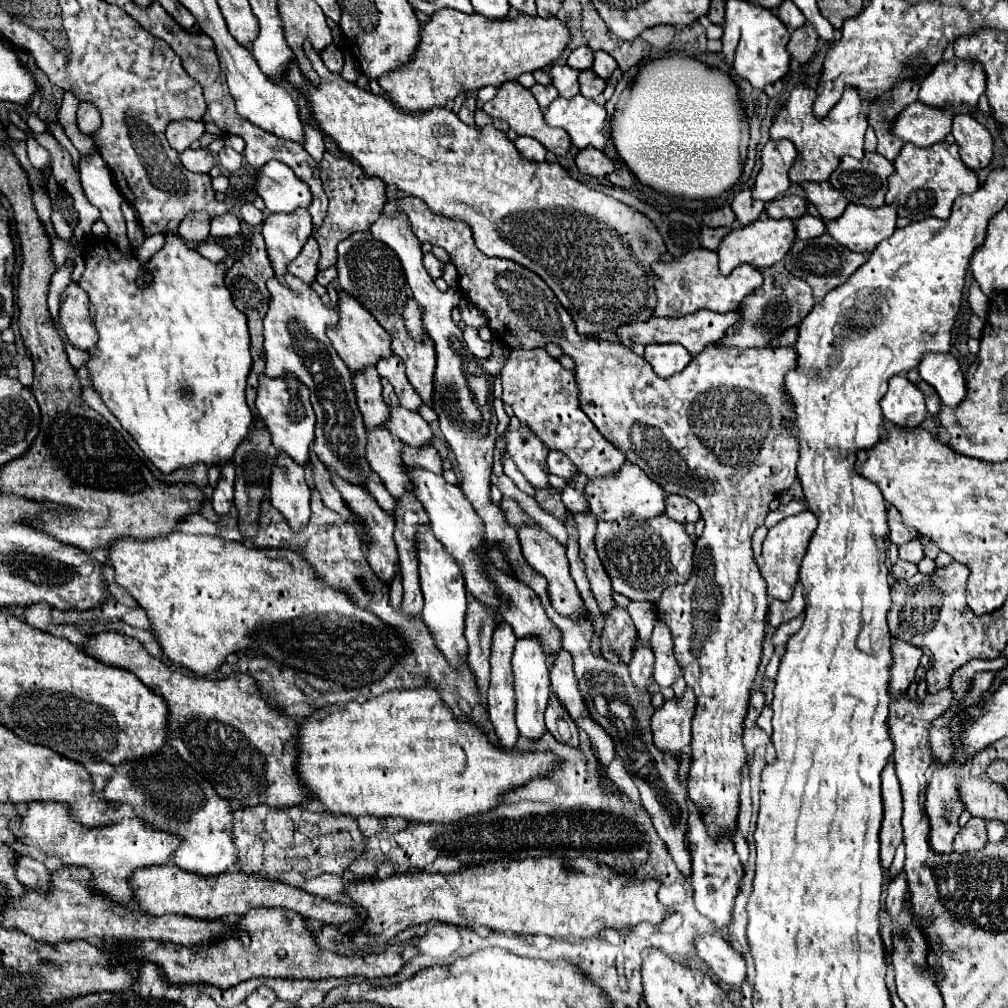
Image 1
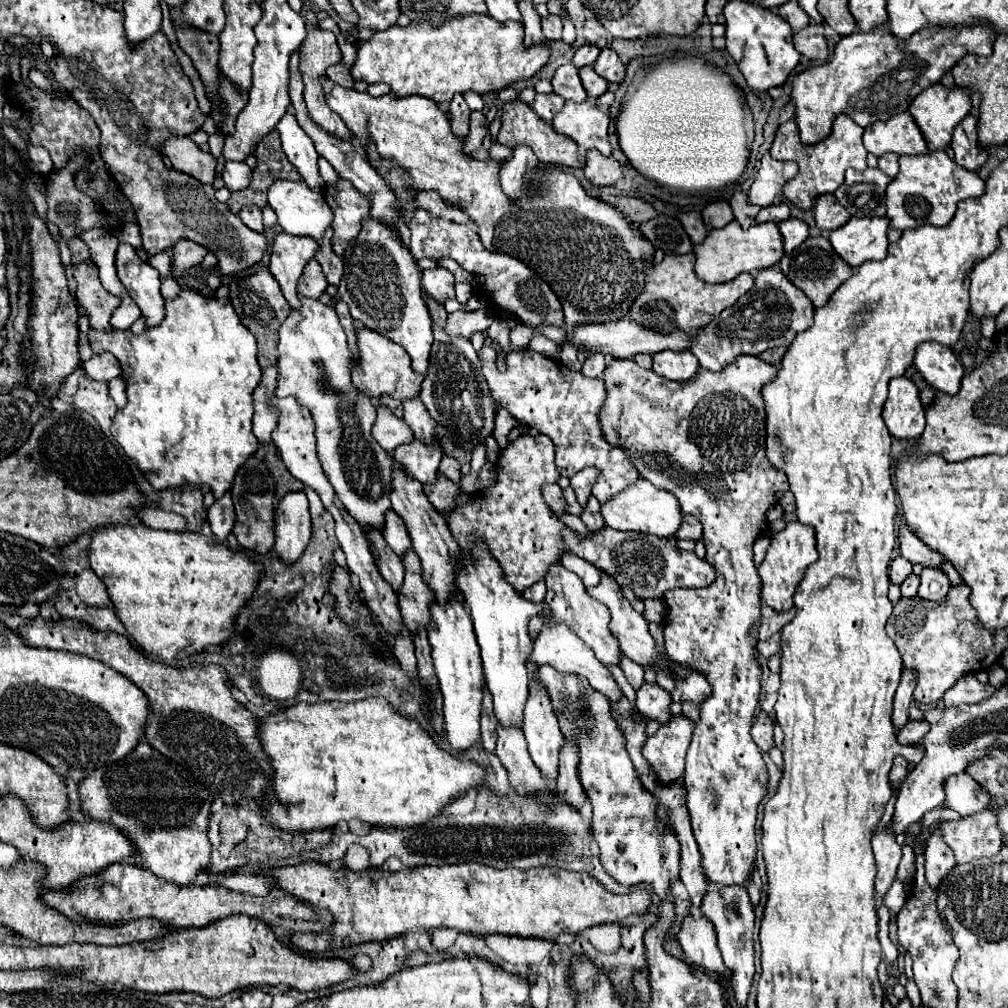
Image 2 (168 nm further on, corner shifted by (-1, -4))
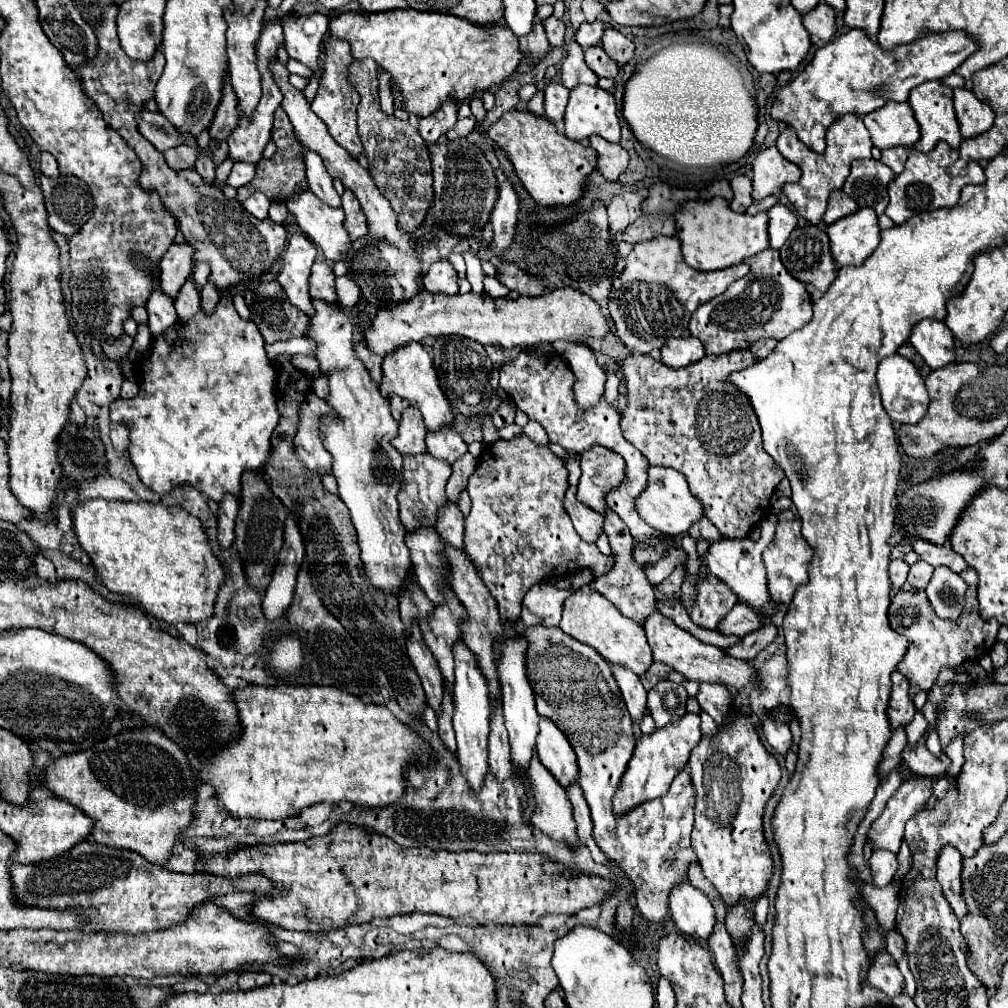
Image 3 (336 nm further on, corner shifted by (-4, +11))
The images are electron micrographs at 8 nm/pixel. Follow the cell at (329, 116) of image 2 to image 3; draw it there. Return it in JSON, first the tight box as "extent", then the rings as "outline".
{"extent":[312,39,362,157],"outline":[[[326,39],[324,41],[324,57],[322,57],[322,77],[320,77],[320,89],[318,95],[312,101],[312,111],[318,113],[318,117],[328,125],[330,135],[336,139],[338,145],[342,145],[350,157],[358,157],[362,153],[362,143],[356,129],[356,107],[358,107],[358,93],[356,87],[348,81],[348,65],[354,61],[350,55],[350,43],[342,39]]]}

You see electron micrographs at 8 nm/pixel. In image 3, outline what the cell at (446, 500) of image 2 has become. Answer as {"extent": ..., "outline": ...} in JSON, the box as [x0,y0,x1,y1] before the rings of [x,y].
{"extent":[436,503,464,549],"outline":[[[446,503],[440,509],[436,531],[448,545],[464,549],[464,517],[456,503]]]}

